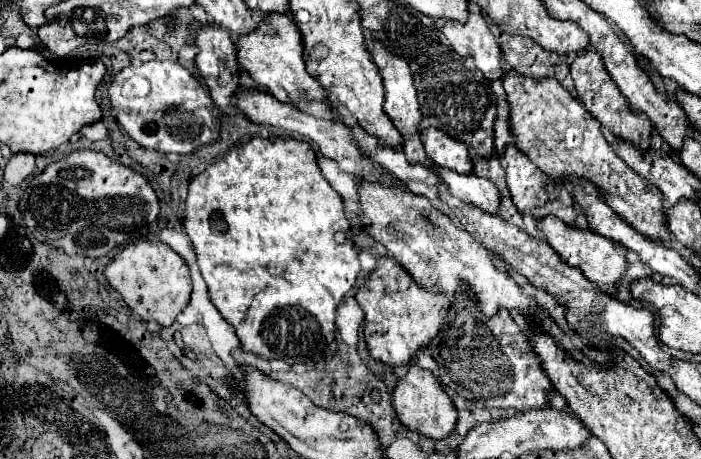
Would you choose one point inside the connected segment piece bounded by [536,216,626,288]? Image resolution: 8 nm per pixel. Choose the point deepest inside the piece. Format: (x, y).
(602, 263)

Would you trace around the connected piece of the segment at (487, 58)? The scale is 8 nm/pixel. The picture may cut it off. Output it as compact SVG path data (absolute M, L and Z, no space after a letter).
M470 12L466 24L446 20L442 32L458 54L474 58L476 68L482 70L488 80L502 78L502 50L494 34L488 30L488 24L482 14Z

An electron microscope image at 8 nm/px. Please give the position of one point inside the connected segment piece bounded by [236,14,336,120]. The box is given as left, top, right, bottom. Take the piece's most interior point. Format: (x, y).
(272, 55)

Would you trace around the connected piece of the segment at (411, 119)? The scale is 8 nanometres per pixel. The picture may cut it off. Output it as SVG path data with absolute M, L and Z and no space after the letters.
M368 38L366 40L366 46L382 74L382 80L384 80L384 88L386 88L386 100L384 100L384 112L388 114L388 118L394 122L394 126L398 128L398 132L402 134L404 142L402 142L402 150L408 158L408 162L412 164L424 164L424 166L434 166L426 152L424 152L424 146L422 146L422 140L420 140L420 106L418 106L418 98L416 98L416 88L414 88L414 80L412 80L412 74L410 74L410 66L404 58L398 58L396 54L392 54L390 50L386 50L382 46L380 40L376 38Z

